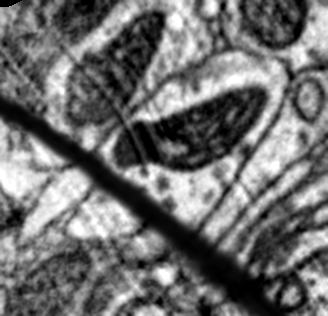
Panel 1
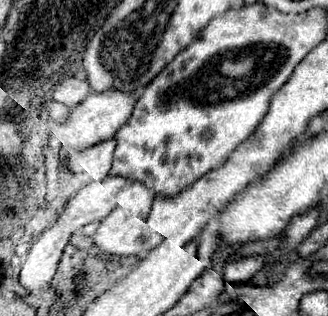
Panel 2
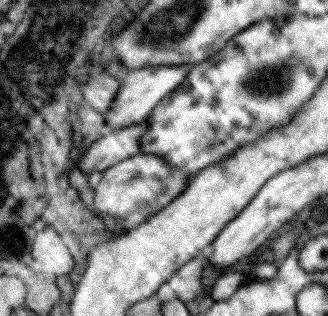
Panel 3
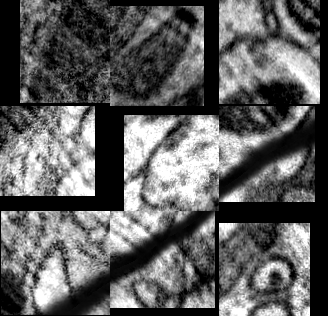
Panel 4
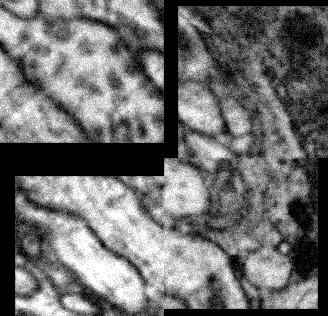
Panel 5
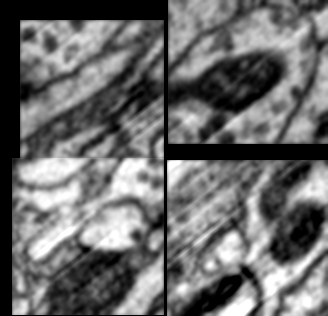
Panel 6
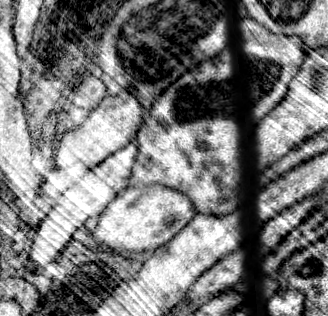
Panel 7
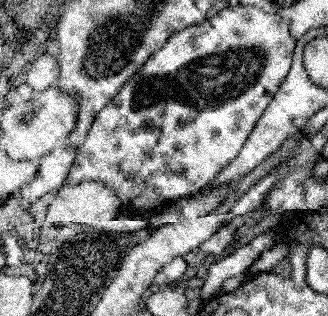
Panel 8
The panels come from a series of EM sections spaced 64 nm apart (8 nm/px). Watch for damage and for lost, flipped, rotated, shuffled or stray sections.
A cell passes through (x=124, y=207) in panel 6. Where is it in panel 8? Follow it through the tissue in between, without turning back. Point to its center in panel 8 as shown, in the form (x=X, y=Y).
(x=87, y=211)

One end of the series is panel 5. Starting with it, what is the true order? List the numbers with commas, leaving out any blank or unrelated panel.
5, 3, 4, 2, 7, 1, 8, 6

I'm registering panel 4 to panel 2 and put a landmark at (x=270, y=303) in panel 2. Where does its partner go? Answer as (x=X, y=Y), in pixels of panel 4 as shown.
(x=225, y=313)

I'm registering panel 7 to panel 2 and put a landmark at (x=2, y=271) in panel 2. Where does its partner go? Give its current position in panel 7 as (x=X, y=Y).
(x=7, y=256)

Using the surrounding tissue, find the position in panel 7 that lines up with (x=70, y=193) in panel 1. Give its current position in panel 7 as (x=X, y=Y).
(x=89, y=202)

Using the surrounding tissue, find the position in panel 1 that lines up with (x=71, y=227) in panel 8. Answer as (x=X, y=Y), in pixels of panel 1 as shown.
(x=45, y=246)

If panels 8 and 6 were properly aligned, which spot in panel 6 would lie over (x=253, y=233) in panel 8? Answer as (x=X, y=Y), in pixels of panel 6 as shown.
(x=98, y=114)

